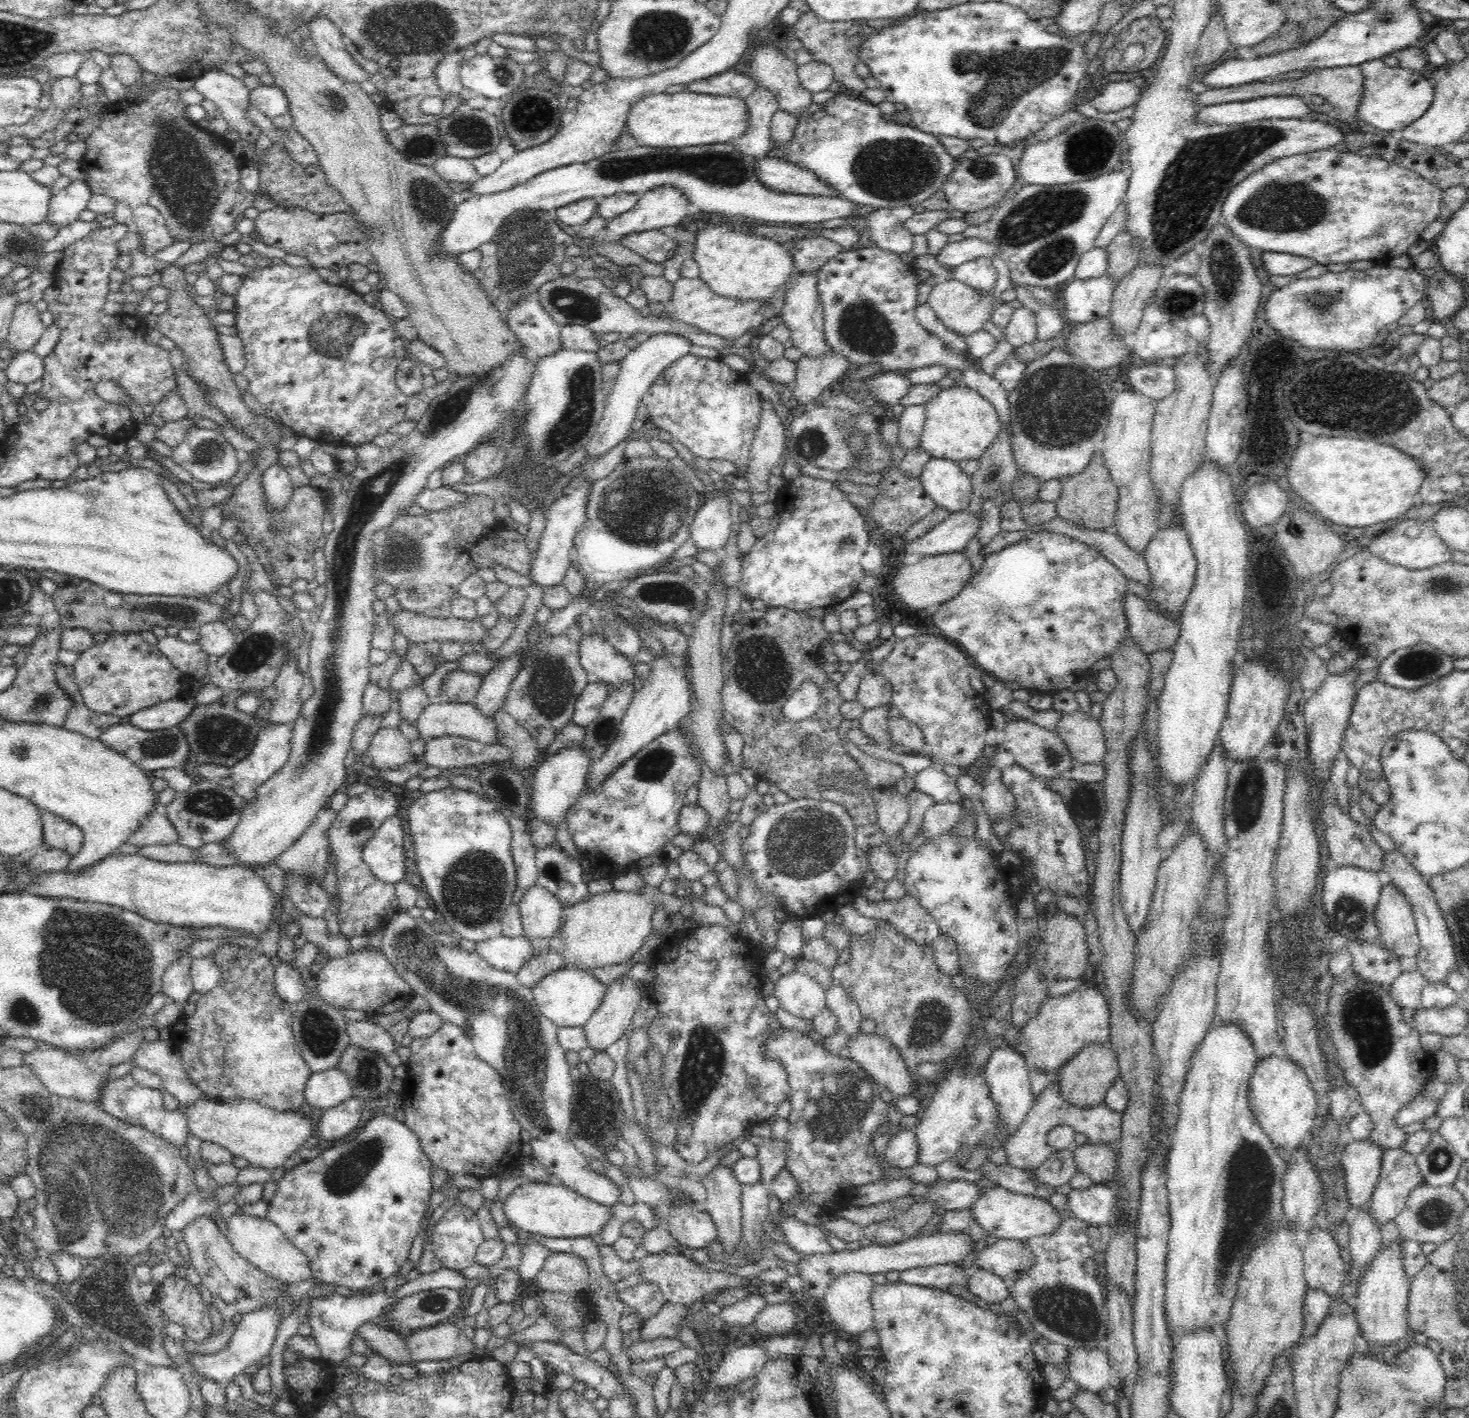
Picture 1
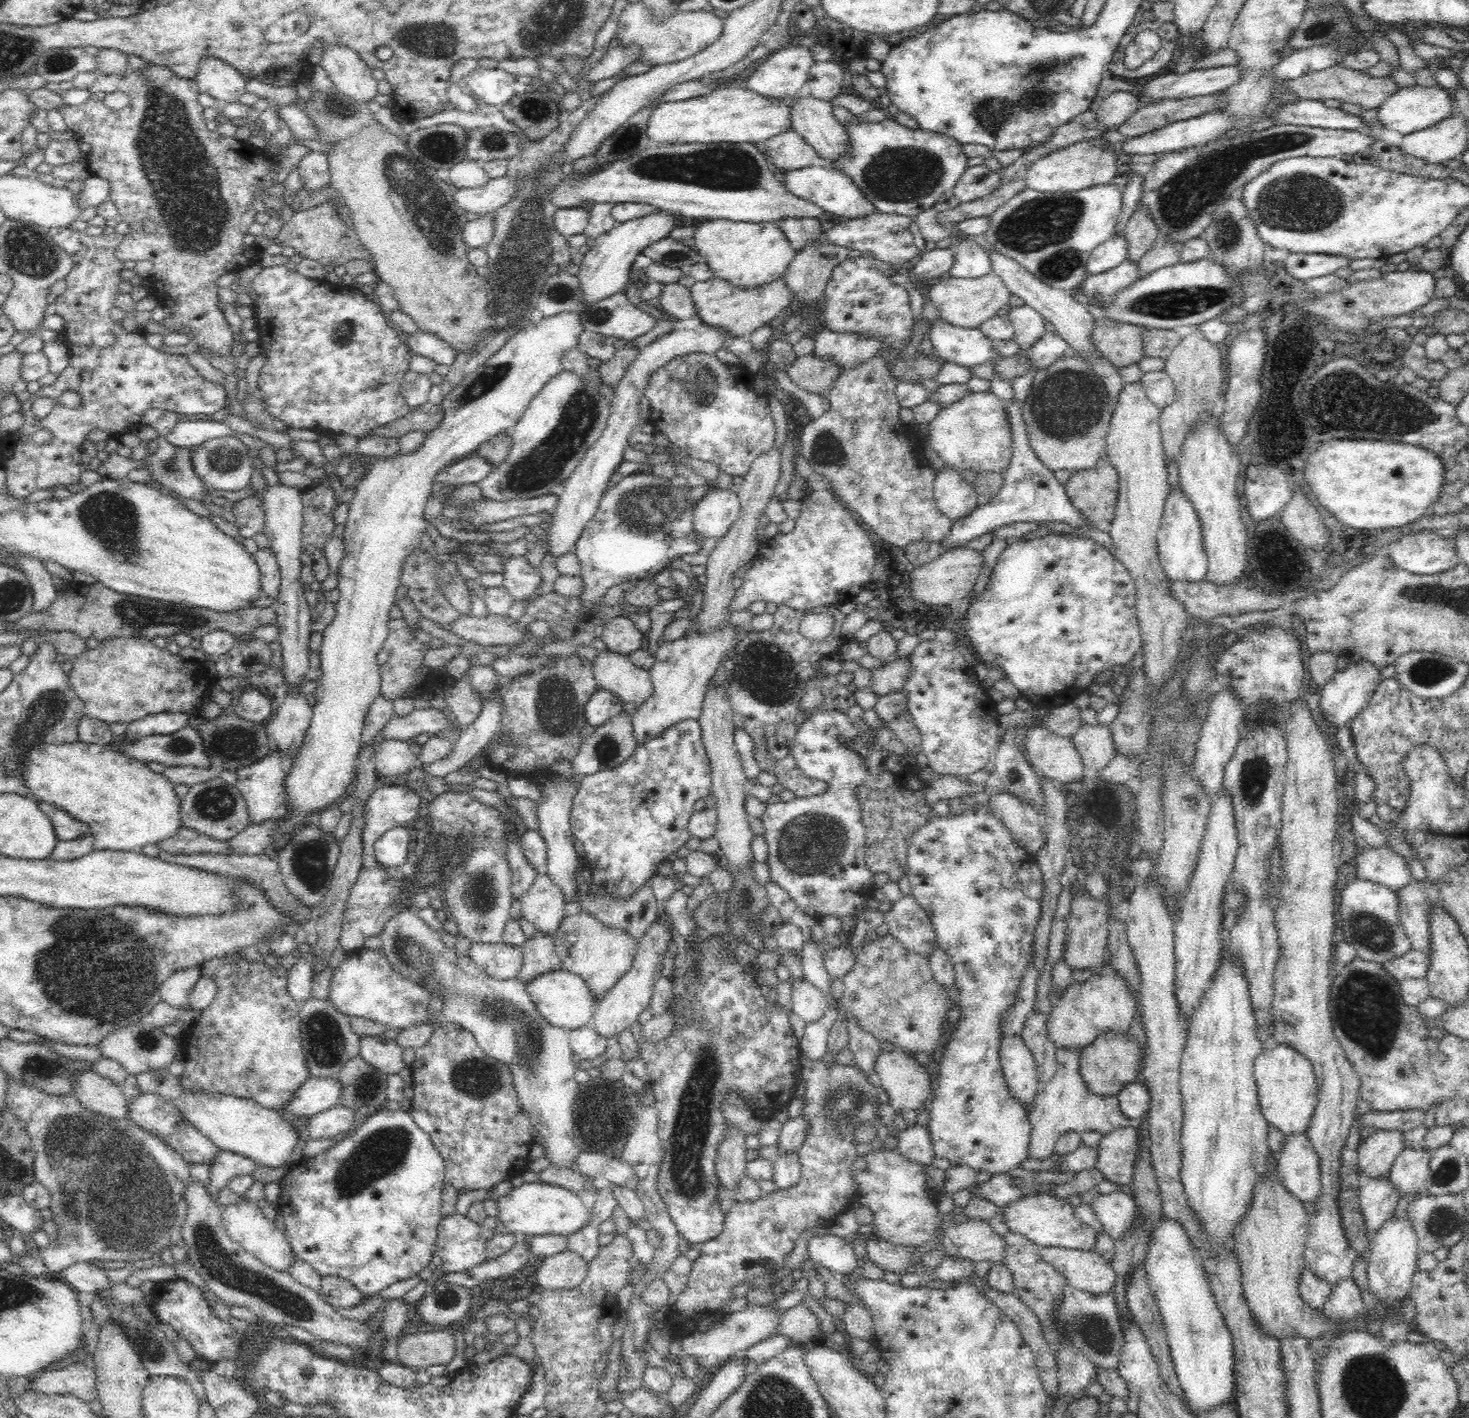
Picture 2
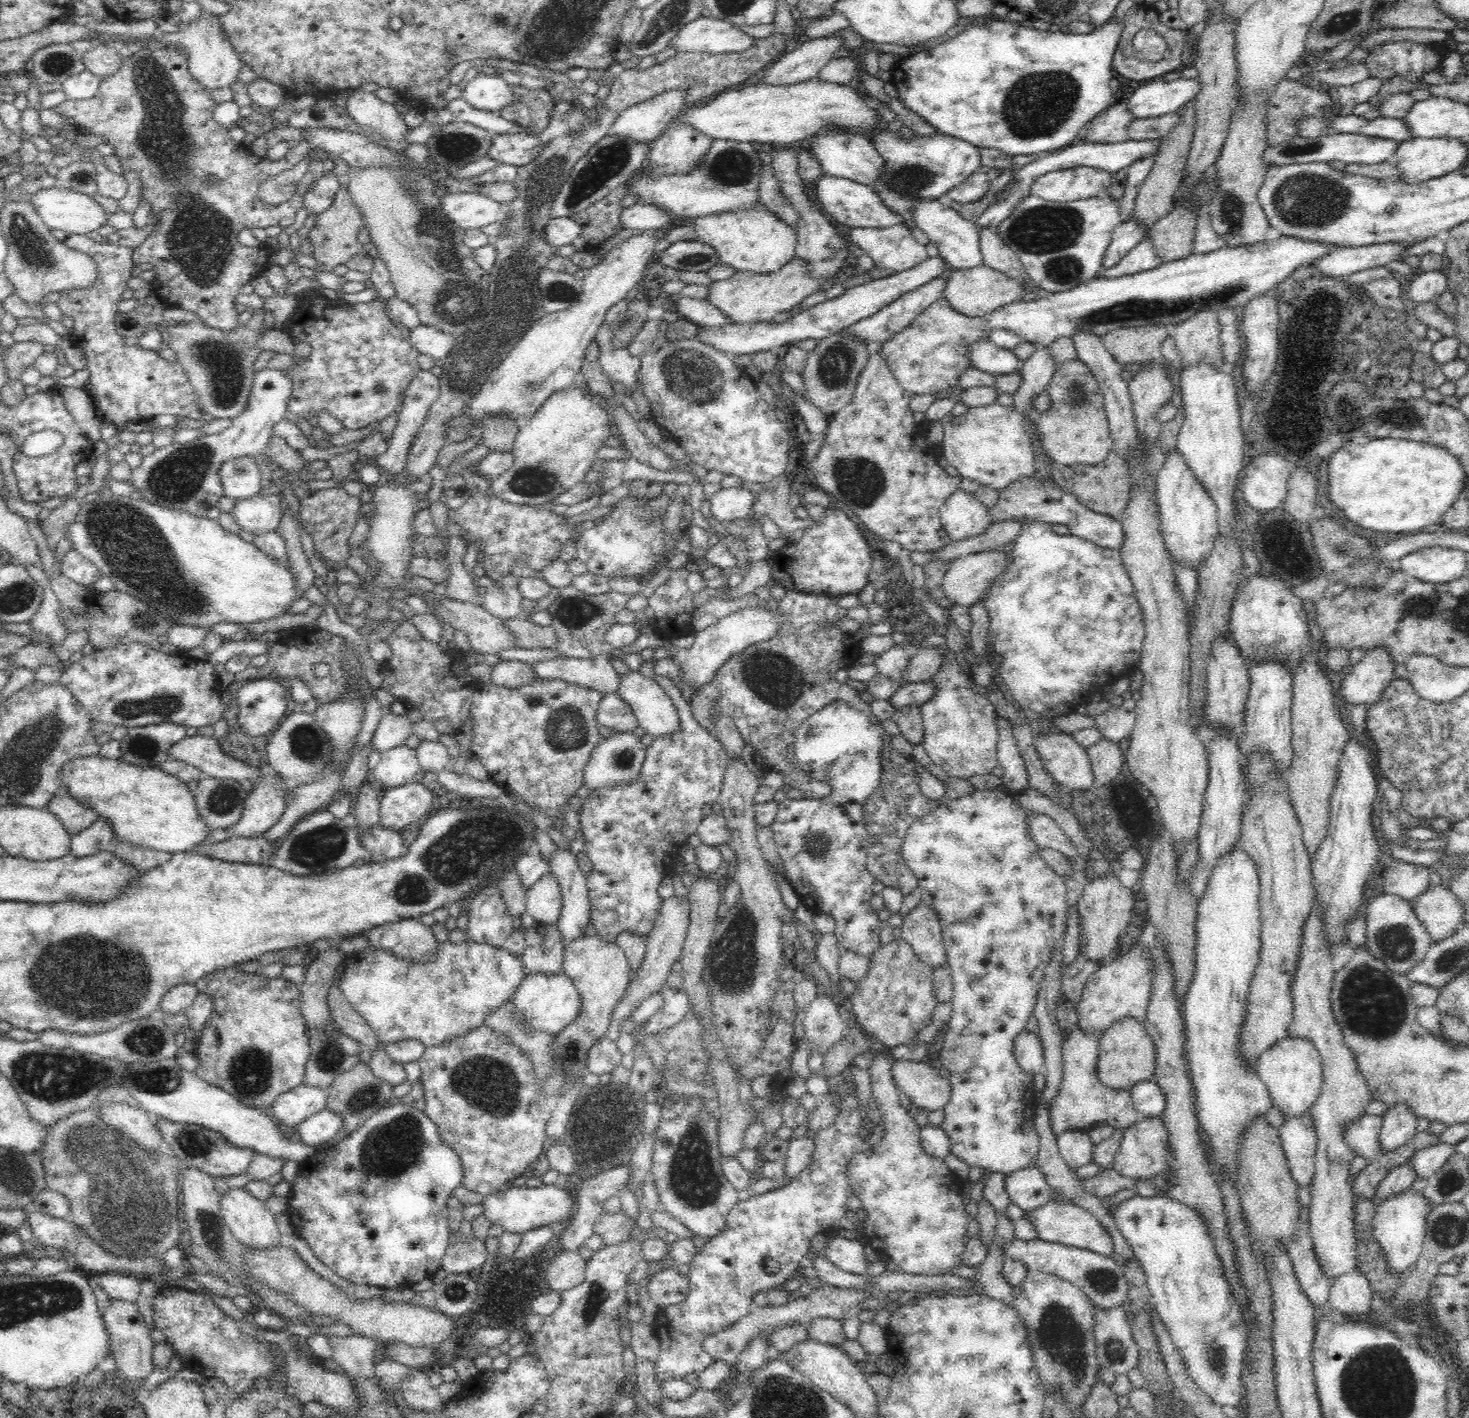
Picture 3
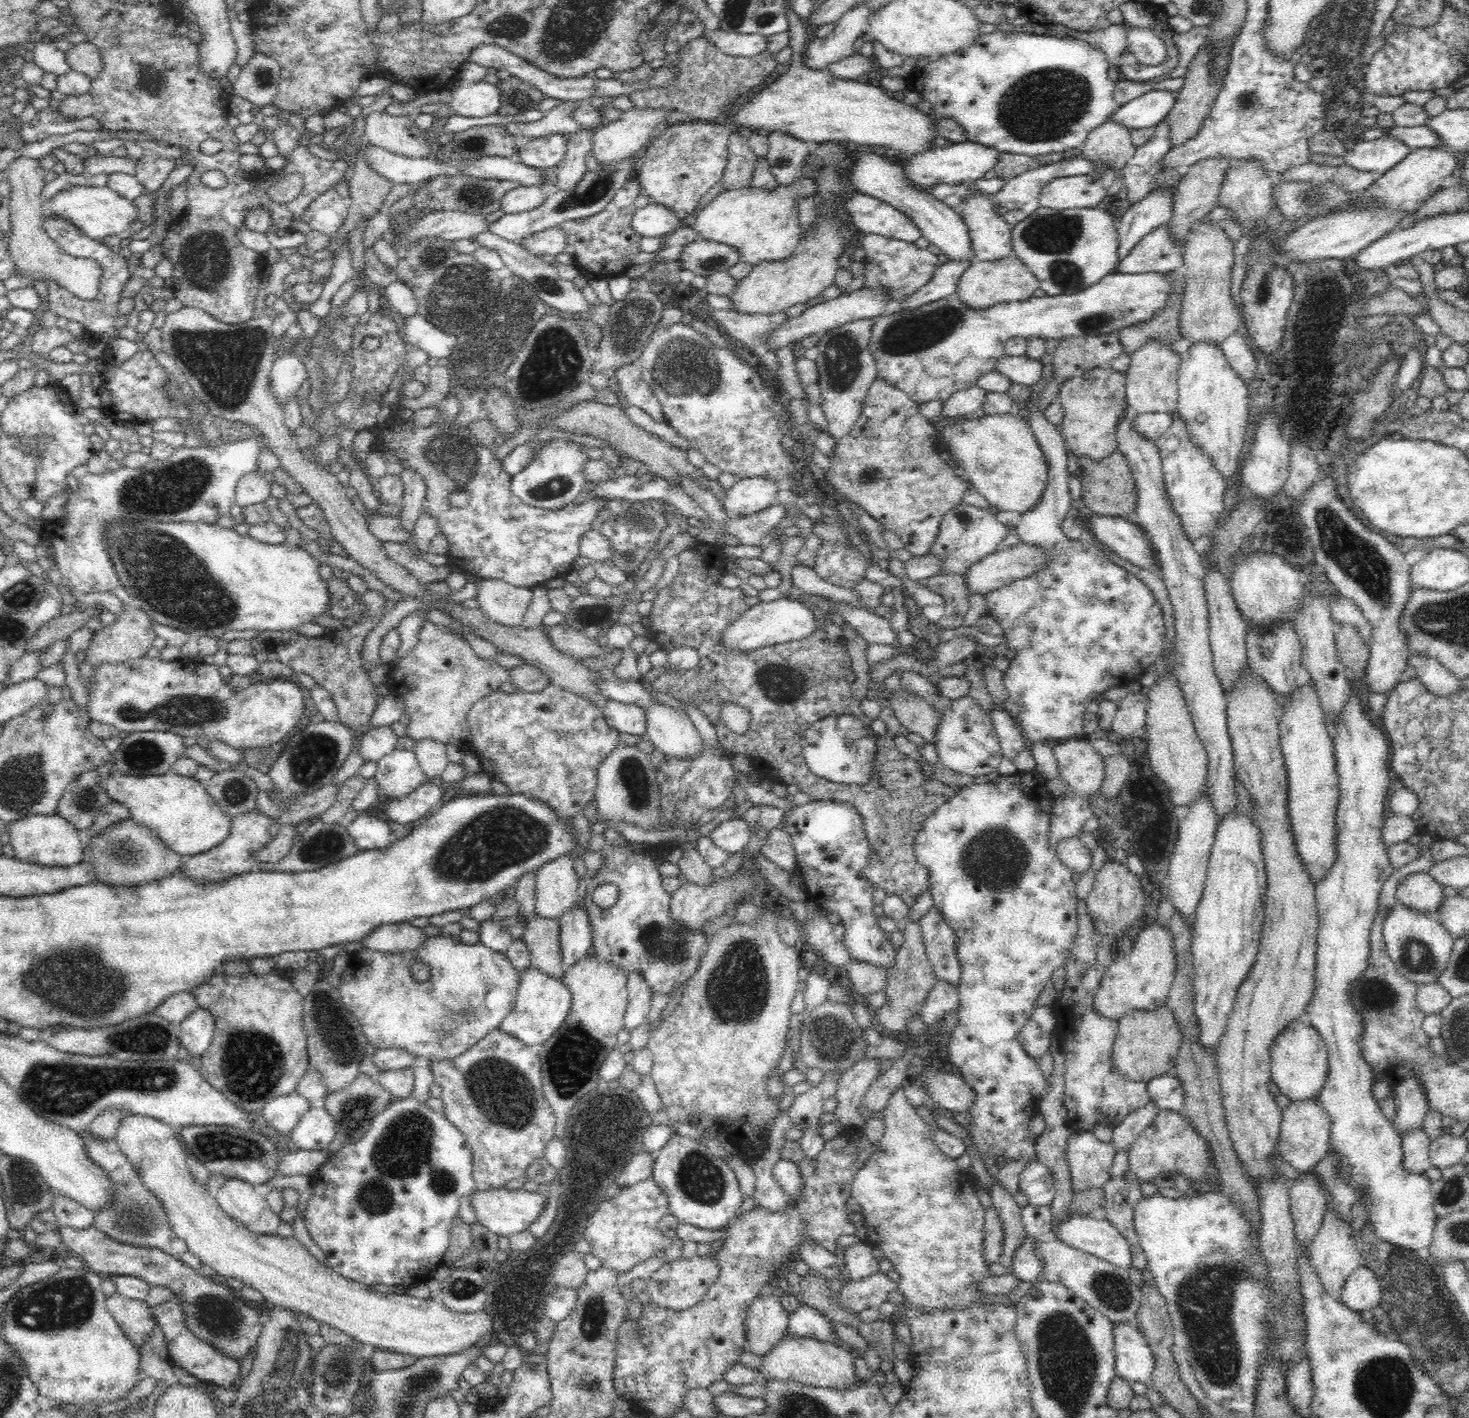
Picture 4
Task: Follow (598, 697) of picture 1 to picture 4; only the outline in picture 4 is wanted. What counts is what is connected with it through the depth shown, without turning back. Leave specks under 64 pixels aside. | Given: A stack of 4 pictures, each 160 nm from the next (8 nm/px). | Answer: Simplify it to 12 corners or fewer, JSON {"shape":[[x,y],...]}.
{"shape":[[608,701],[603,713],[617,732],[641,737],[648,732],[646,711]]}

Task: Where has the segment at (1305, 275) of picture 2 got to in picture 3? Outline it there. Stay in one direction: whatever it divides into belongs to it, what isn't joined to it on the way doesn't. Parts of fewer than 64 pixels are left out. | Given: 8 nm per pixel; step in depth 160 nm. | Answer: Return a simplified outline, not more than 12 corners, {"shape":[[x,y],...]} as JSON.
{"shape":[[1415,245],[1340,248],[1314,262],[1328,276],[1398,262]]}

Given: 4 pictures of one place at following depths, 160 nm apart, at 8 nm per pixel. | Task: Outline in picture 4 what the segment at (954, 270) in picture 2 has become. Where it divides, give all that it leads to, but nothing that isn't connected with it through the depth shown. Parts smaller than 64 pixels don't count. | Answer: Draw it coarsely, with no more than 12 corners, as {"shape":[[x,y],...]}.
{"shape":[[860,151],[850,181],[911,218],[942,258],[973,258],[955,209],[885,155]]}

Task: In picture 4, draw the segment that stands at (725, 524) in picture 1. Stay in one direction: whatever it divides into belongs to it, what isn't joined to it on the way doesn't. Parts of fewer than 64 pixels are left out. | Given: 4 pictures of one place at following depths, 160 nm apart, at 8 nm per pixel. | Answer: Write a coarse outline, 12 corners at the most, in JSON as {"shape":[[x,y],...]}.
{"shape":[[739,479],[727,490],[730,515],[752,516],[771,507],[776,481]]}

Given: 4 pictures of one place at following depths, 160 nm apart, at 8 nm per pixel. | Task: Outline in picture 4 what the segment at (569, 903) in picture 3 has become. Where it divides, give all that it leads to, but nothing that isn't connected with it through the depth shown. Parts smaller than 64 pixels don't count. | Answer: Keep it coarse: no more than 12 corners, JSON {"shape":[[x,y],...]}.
{"shape":[[576,906],[560,919],[564,974],[591,954],[588,915]]}

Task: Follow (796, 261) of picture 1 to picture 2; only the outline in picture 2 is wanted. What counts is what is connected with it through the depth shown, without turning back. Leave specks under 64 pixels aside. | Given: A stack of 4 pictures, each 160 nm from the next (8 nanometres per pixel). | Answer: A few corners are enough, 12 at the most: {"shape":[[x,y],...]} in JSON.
{"shape":[[780,218],[775,222],[797,252],[816,241],[817,218]]}

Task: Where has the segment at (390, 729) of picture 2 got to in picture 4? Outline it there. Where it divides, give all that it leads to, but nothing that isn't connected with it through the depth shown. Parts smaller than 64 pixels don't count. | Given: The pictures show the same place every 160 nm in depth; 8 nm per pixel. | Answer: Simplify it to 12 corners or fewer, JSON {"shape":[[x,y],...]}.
{"shape":[[389,726],[370,728],[358,740],[364,762],[376,764],[398,745]]}

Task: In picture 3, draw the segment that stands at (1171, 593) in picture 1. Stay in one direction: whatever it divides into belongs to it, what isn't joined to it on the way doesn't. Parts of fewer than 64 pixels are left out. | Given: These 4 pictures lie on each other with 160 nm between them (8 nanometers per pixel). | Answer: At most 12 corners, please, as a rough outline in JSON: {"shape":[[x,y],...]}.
{"shape":[[1177,447],[1157,478],[1164,546],[1198,566],[1219,512]]}

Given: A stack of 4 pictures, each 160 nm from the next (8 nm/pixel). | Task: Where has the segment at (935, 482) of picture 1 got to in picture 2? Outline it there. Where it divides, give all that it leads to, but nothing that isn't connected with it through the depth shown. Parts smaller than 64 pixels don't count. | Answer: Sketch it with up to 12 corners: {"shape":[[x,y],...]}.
{"shape":[[954,469],[938,472],[934,496],[952,522],[979,507],[975,487]]}

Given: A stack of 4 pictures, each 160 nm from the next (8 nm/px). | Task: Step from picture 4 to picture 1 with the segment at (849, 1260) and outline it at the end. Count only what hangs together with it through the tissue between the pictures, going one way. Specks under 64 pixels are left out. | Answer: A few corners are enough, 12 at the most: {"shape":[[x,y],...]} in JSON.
{"shape":[[786,1218],[787,1244],[804,1256],[834,1255],[822,1229]]}

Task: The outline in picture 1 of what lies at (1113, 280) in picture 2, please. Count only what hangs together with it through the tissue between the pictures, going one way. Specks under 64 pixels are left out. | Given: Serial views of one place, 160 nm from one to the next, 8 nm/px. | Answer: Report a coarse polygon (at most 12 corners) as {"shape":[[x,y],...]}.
{"shape":[[1107,274],[1060,290],[1063,319],[1107,317],[1120,278]]}

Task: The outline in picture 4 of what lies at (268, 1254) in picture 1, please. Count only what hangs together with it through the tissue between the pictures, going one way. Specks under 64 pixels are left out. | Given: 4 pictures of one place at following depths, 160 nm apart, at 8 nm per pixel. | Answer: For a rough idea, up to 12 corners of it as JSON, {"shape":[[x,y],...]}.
{"shape":[[245,1180],[216,1192],[224,1212],[252,1232],[276,1234],[282,1222]]}

